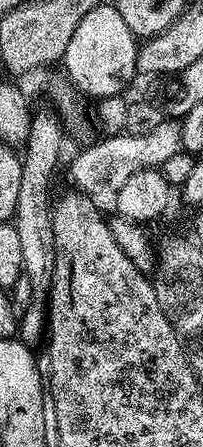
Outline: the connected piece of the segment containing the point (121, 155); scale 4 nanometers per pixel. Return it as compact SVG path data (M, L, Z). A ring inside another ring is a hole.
M161 119L148 134L110 134L107 140L84 149L70 164L70 176L77 187L87 194L110 191L117 194L140 170L155 168L168 162L172 154L183 151L182 126L177 119Z

